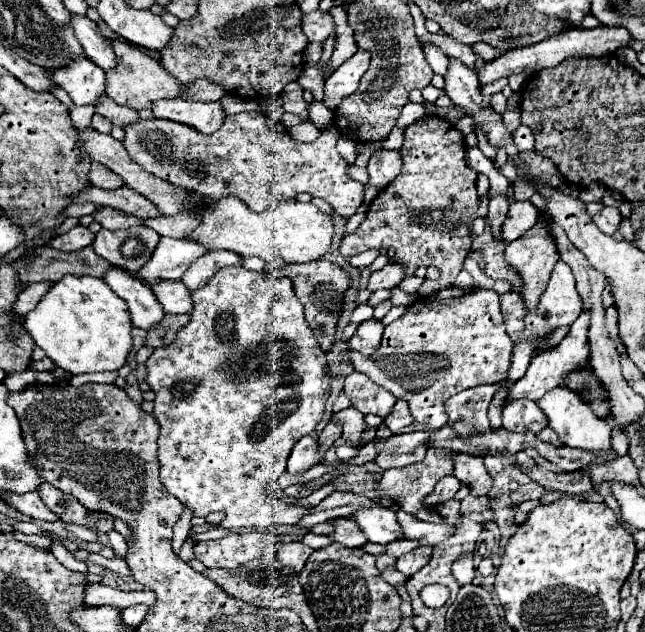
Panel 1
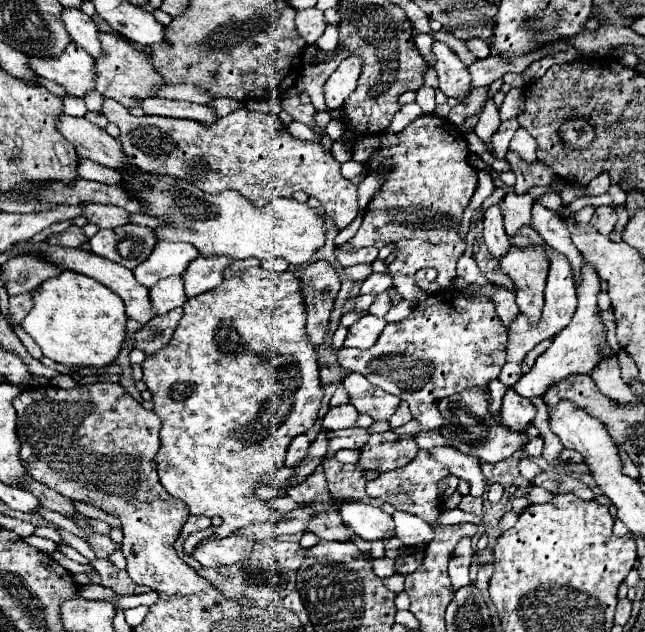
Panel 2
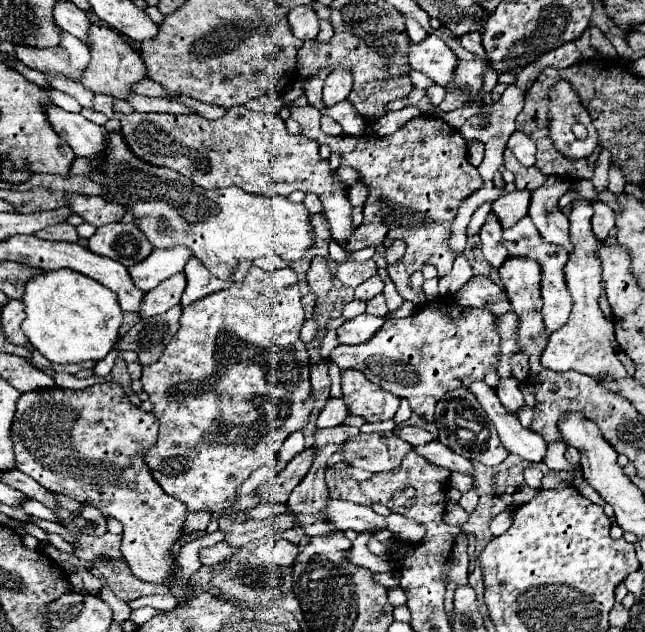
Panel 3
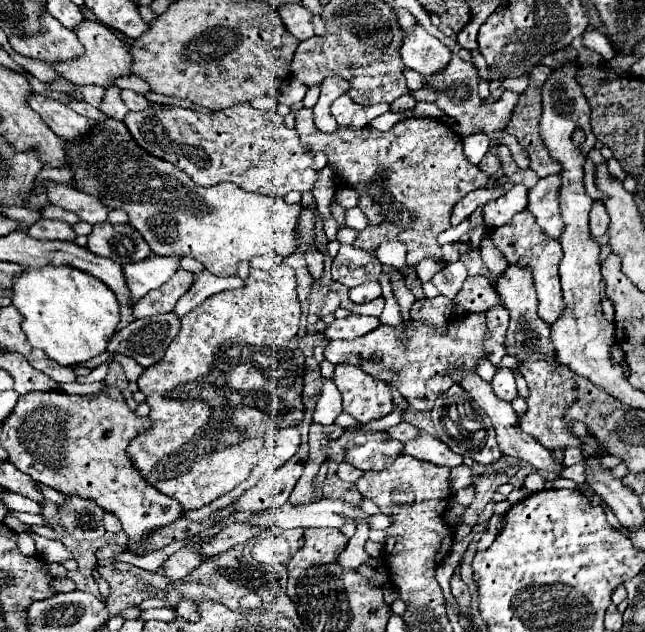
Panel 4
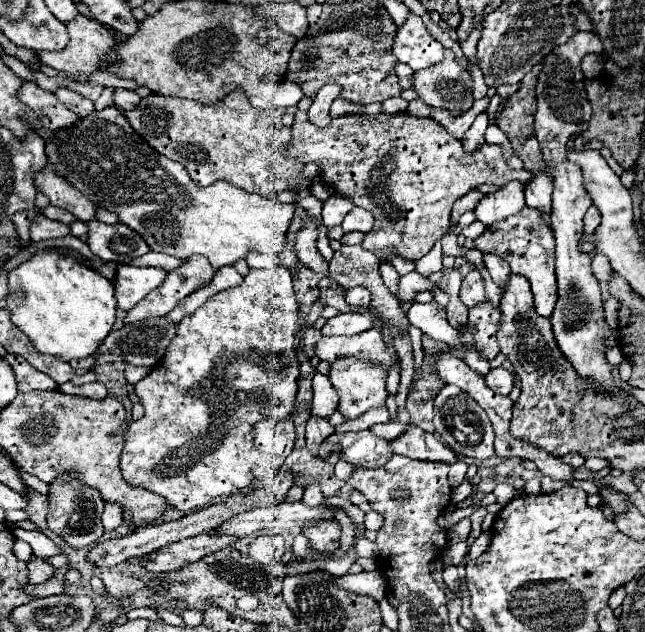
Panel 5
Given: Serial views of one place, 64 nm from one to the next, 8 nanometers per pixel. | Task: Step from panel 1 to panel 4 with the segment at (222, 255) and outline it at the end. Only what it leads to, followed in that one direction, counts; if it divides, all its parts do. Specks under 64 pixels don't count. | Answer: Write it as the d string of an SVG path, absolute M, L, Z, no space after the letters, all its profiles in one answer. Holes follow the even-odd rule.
M185 256L180 262L180 267L188 272L194 274L194 282L188 290L188 294L184 294L174 312L182 318L184 314L188 314L190 310L194 310L198 304L202 304L206 298L210 298L212 294L218 294L222 290L232 290L232 288L240 288L244 280L240 280L238 276L230 276L230 278L218 278L218 276L212 276L198 260L190 256Z

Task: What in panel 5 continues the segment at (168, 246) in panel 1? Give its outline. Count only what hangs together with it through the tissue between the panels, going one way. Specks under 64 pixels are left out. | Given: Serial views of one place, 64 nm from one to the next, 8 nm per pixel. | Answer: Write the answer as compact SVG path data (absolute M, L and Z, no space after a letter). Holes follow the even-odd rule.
M132 264L118 266L118 276L116 276L118 308L130 310L148 292L152 292L156 286L160 286L166 276L168 276L166 268L132 266Z

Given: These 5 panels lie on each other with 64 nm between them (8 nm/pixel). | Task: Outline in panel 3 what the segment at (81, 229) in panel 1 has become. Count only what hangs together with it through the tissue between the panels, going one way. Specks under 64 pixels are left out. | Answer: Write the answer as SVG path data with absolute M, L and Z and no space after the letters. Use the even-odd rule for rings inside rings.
M68 222L56 224L56 226L48 226L44 230L40 230L36 234L38 238L46 238L46 240L60 240L60 242L78 242L78 232L74 226L70 226Z

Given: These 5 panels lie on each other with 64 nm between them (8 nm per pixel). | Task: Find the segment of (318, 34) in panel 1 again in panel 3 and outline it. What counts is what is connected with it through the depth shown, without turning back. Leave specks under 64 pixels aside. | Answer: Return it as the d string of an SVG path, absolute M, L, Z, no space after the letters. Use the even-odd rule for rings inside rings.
M298 6L290 10L288 22L292 26L292 32L300 40L314 40L320 32L320 20L312 6Z

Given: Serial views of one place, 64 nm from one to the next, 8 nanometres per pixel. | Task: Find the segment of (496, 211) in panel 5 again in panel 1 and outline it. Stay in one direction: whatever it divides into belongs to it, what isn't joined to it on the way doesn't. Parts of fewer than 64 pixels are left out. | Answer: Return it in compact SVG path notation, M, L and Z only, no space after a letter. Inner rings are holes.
M518 200L512 202L506 222L502 224L504 244L518 240L528 228L532 228L536 224L536 216L538 216L538 208L532 206L528 200L526 202L518 202Z

